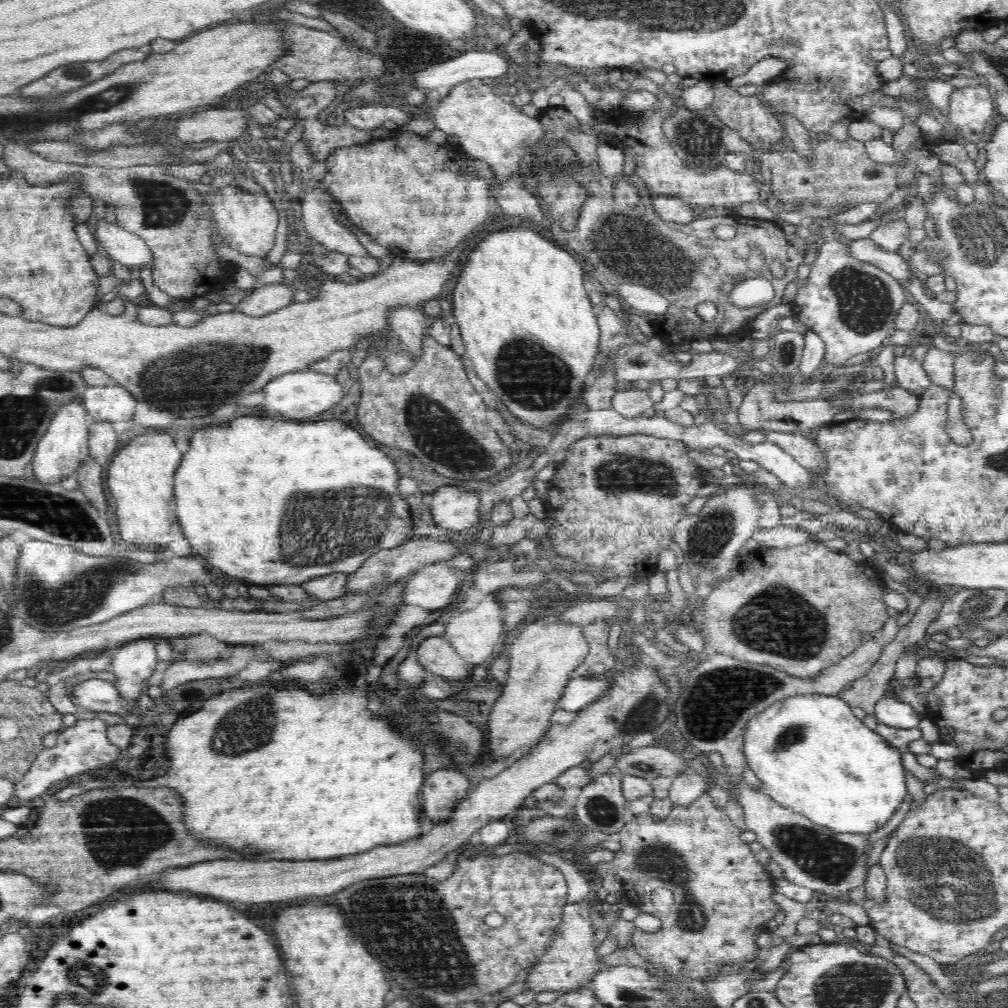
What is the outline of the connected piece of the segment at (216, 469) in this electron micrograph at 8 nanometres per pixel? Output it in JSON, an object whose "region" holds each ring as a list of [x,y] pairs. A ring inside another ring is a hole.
{"region":[[[243,411],[234,420],[220,424],[220,428],[198,430],[190,442],[188,452],[182,458],[182,464],[174,476],[174,499],[178,522],[184,530],[183,537],[190,543],[192,552],[202,556],[217,572],[233,582],[252,585],[300,585],[310,578],[318,578],[332,573],[353,573],[364,564],[370,556],[380,550],[393,549],[402,545],[411,532],[412,521],[410,507],[406,499],[398,495],[397,484],[400,474],[394,468],[394,456],[388,458],[382,452],[382,446],[376,445],[356,432],[354,428],[338,420],[322,422],[282,422],[274,418],[247,416]]]}

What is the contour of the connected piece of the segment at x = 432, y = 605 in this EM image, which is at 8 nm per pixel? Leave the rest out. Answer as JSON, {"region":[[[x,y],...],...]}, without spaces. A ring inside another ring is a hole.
{"region":[[[445,560],[423,566],[408,578],[403,601],[432,611],[447,606],[461,585],[454,571],[452,563]]]}

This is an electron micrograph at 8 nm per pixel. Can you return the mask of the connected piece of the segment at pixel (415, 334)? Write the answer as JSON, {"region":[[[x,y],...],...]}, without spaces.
{"region":[[[401,306],[389,314],[389,329],[414,357],[422,356],[422,339],[434,317],[411,306]]]}

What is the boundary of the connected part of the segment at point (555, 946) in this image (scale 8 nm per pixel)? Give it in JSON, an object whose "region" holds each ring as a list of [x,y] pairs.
{"region":[[[585,899],[565,904],[561,928],[556,930],[552,945],[541,957],[538,957],[537,964],[523,977],[529,990],[533,990],[535,994],[544,990],[574,993],[581,989],[580,986],[586,987],[598,973],[602,972],[598,954],[596,954],[596,944],[594,944],[596,940],[594,940],[594,926],[592,926],[592,908],[594,906]]]}

